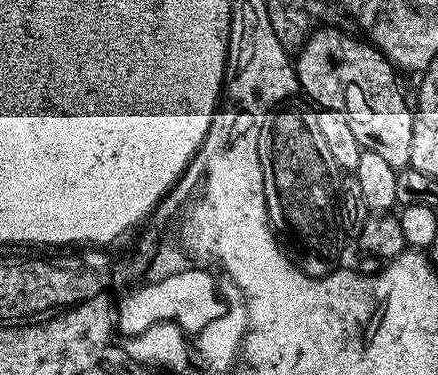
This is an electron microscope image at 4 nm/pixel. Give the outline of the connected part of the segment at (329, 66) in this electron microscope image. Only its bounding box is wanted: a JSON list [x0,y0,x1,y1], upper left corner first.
[294,26,416,167]

